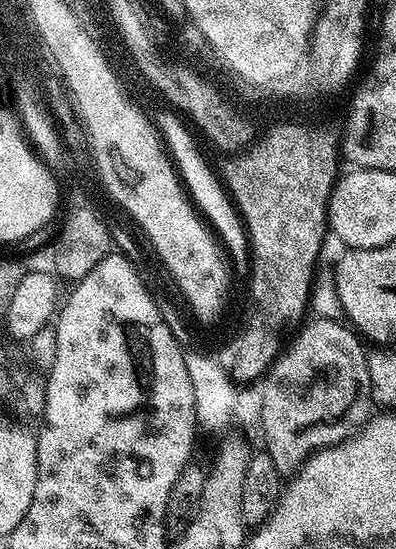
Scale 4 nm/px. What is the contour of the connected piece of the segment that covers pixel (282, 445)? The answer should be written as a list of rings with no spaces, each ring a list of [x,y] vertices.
[[[328,317],[306,320],[273,360],[273,366],[265,372],[264,377],[269,385],[263,396],[259,429],[260,432],[265,432],[264,452],[271,455],[271,463],[275,463],[275,467],[283,475],[296,474],[320,449],[330,449],[332,445],[348,441],[354,433],[365,428],[365,422],[370,420],[374,412],[373,384],[369,374],[367,349],[364,349],[366,346],[348,324],[338,321]]]

